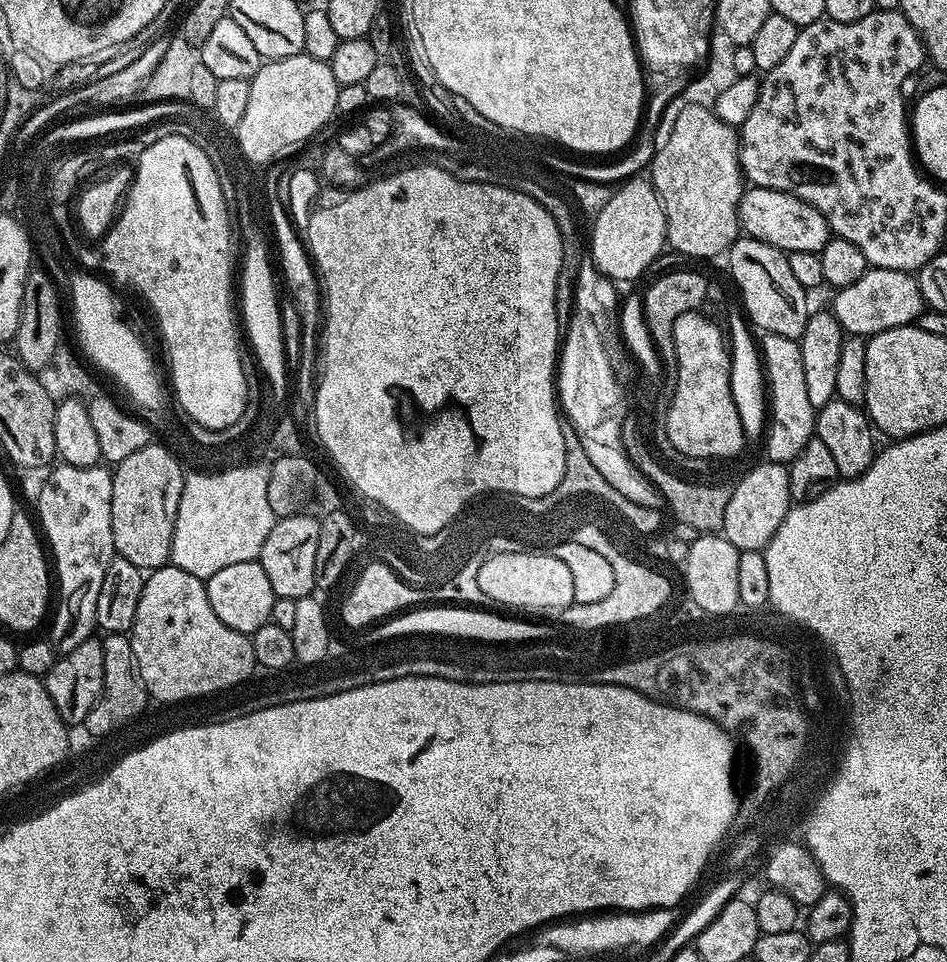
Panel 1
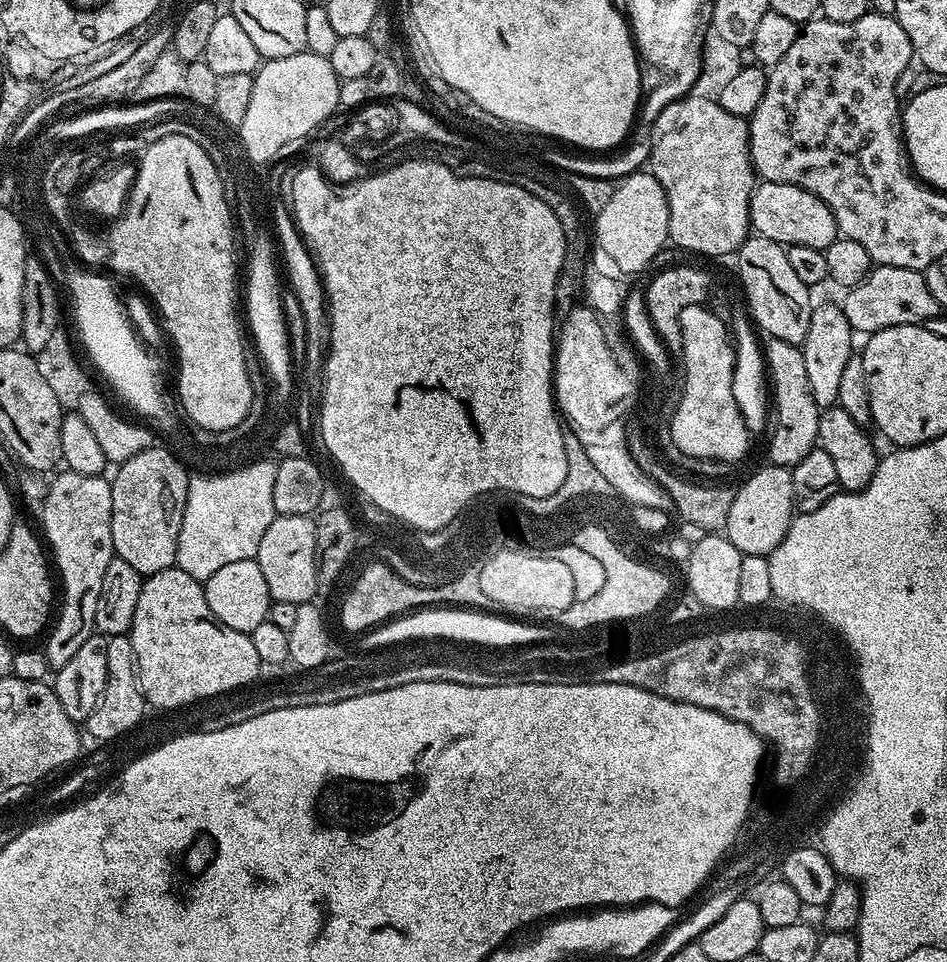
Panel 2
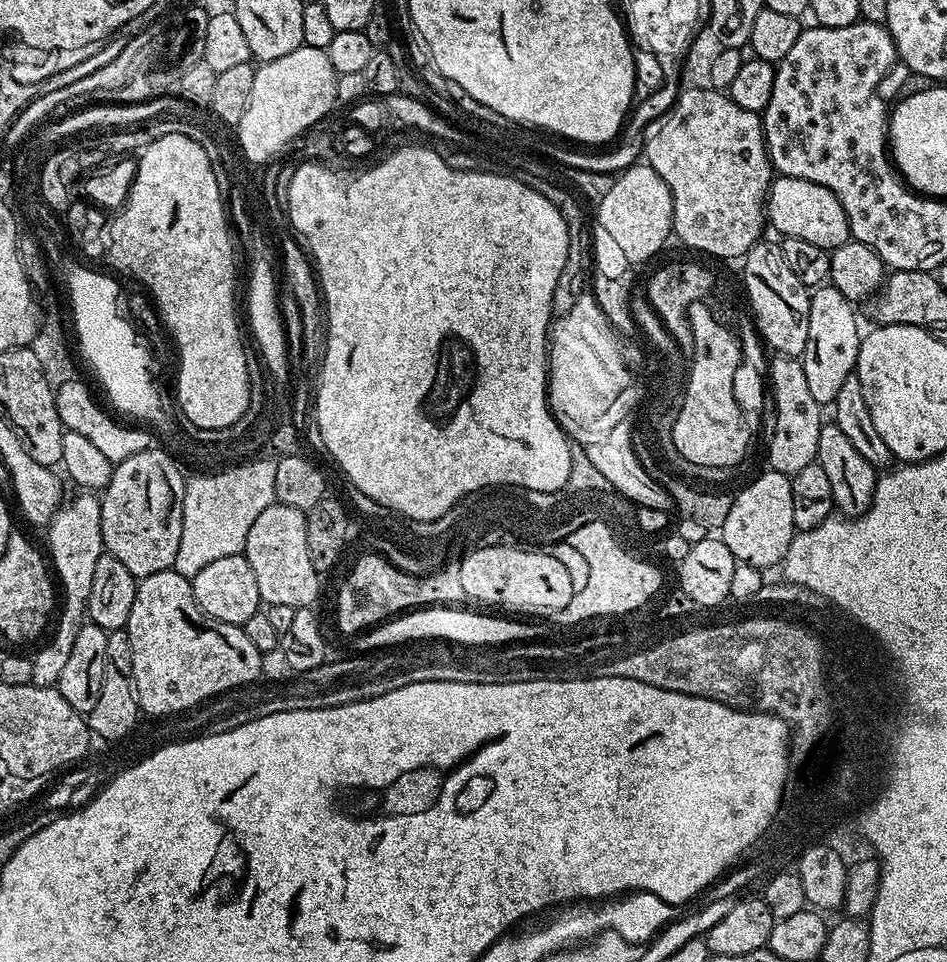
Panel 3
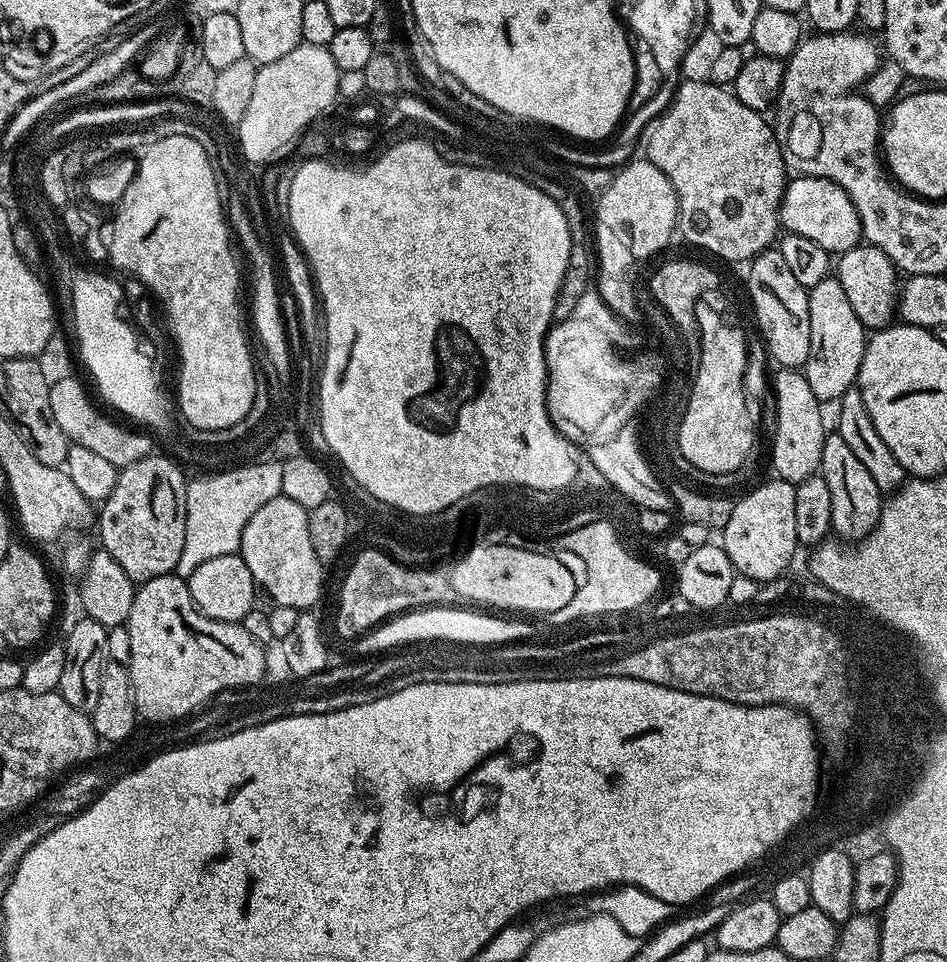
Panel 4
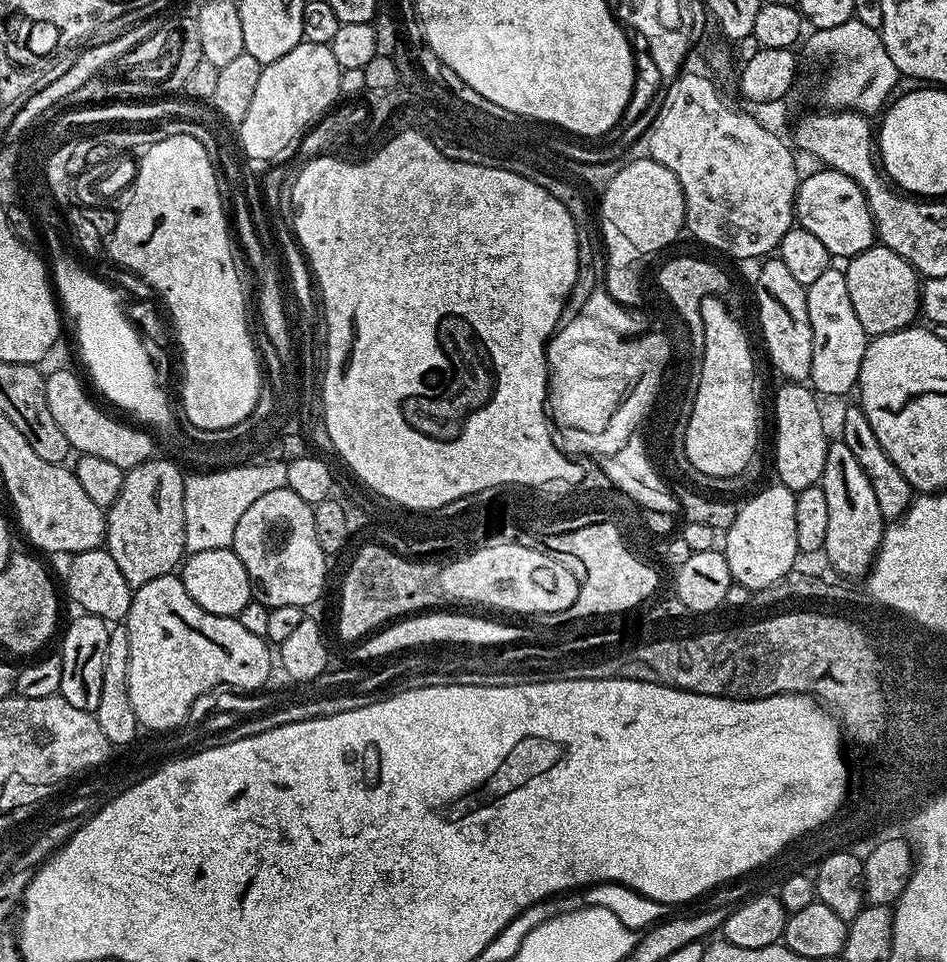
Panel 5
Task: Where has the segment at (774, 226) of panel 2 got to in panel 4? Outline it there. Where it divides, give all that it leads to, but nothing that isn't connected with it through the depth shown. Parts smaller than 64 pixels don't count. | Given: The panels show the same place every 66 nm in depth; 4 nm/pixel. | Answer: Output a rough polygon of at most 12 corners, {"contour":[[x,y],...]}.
{"contour":[[824,176],[789,179],[791,235],[843,254],[862,240],[847,190]]}

